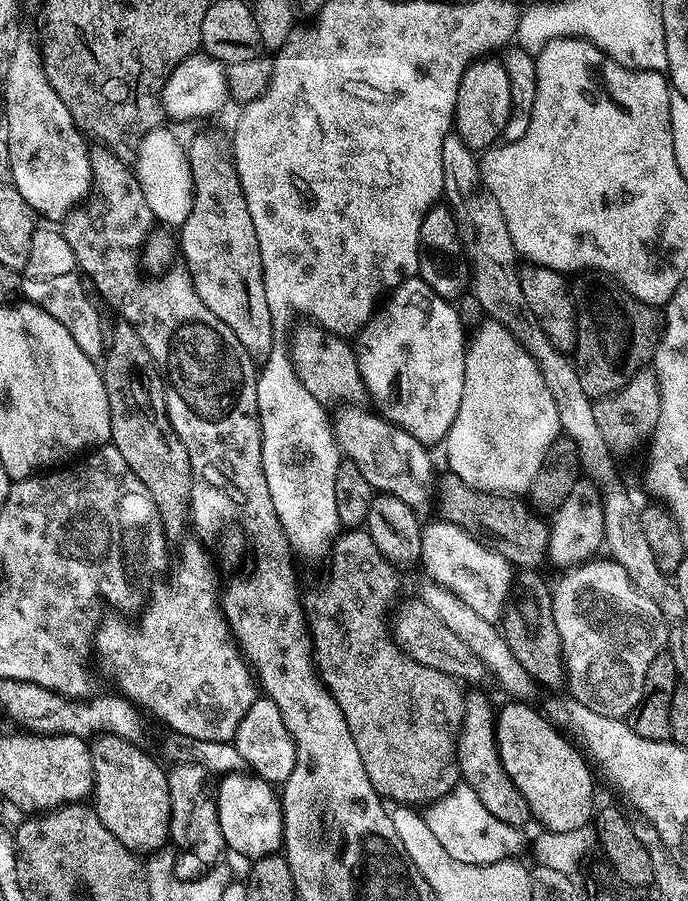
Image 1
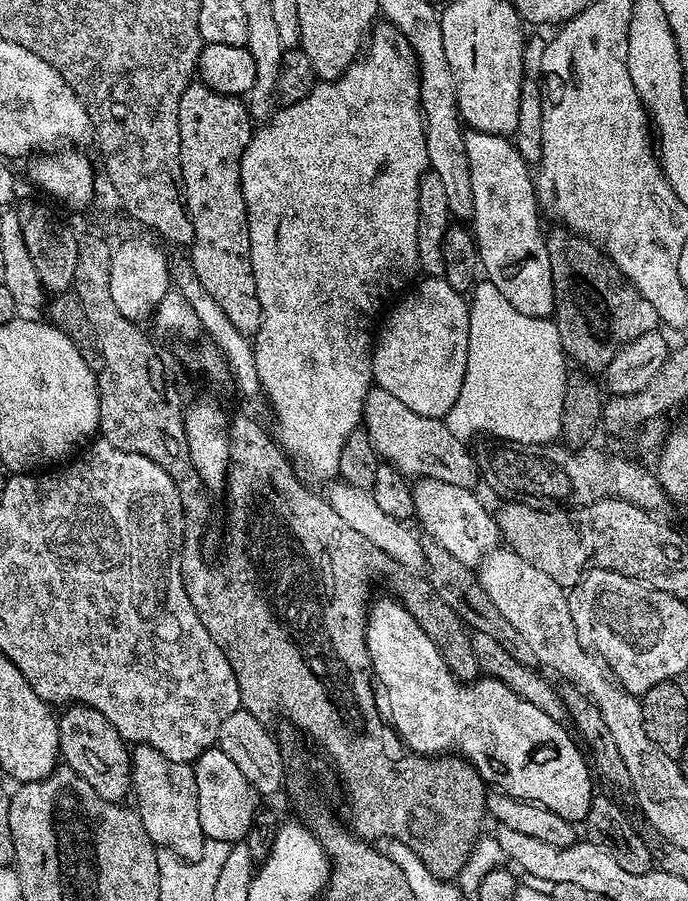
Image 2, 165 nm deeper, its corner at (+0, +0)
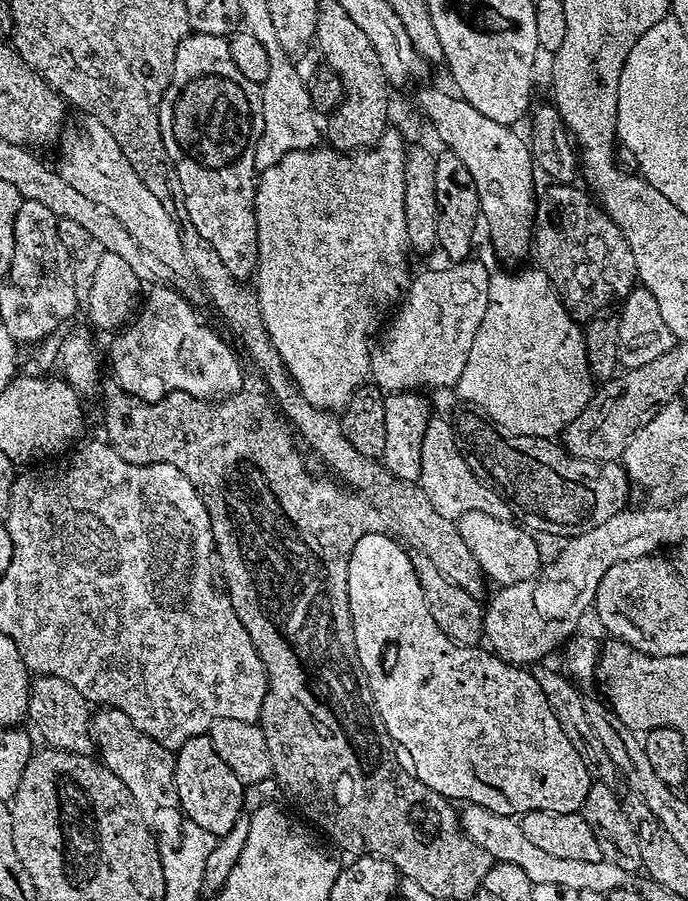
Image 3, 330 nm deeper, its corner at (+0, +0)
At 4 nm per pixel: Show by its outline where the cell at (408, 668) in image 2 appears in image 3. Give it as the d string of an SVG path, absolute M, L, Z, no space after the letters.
M387 531L361 532L358 542L354 542L354 550L348 556L348 618L352 622L352 645L356 647L356 663L362 673L367 693L371 697L371 705L375 715L378 717L387 739L401 753L404 751L408 755L409 762L407 760L407 763L410 765L412 775L417 780L421 780L427 788L437 791L440 796L445 796L451 802L477 804L494 814L513 818L519 818L525 812L580 811L580 807L586 802L586 794L594 780L589 776L586 766L582 766L582 758L578 758L574 746L570 746L570 738L566 738L566 734L562 734L562 726L558 726L558 720L554 718L554 714L550 714L550 706L536 682L535 675L527 667L507 664L506 661L499 660L492 655L491 651L485 650L483 647L481 647L482 649L463 648L460 644L452 644L453 637L438 630L434 618L430 618L428 609L424 606L424 592L416 577L416 565L413 557L406 551L404 545L389 535Z

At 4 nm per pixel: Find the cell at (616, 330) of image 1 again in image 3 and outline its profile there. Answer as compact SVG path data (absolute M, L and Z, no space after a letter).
M575 183L547 185L549 188L536 197L536 218L532 229L532 247L535 263L552 283L553 290L560 297L560 303L572 313L573 320L587 322L593 316L603 313L612 303L623 302L637 287L638 277L634 266L634 254L618 230L618 226L605 214L599 203L583 187L576 188Z

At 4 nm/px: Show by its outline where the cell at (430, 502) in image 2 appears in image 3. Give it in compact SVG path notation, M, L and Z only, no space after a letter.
M467 512L460 517L458 527L462 542L470 550L478 562L481 572L493 585L503 586L505 584L523 585L533 579L542 567L540 552L536 549L533 533L517 526L508 520L490 518L488 514L481 512Z

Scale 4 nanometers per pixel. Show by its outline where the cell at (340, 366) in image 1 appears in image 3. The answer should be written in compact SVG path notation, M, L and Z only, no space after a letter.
M429 419L428 425L424 430L424 437L420 446L420 479L418 486L426 494L426 502L430 502L430 506L434 506L434 510L438 514L442 514L453 522L459 521L460 517L467 512L481 512L482 514L488 514L490 518L498 520L509 519L510 509L508 503L499 494L493 492L483 480L478 479L472 473L467 461L462 458L462 454L456 445L456 436L452 432L452 425L447 419Z

